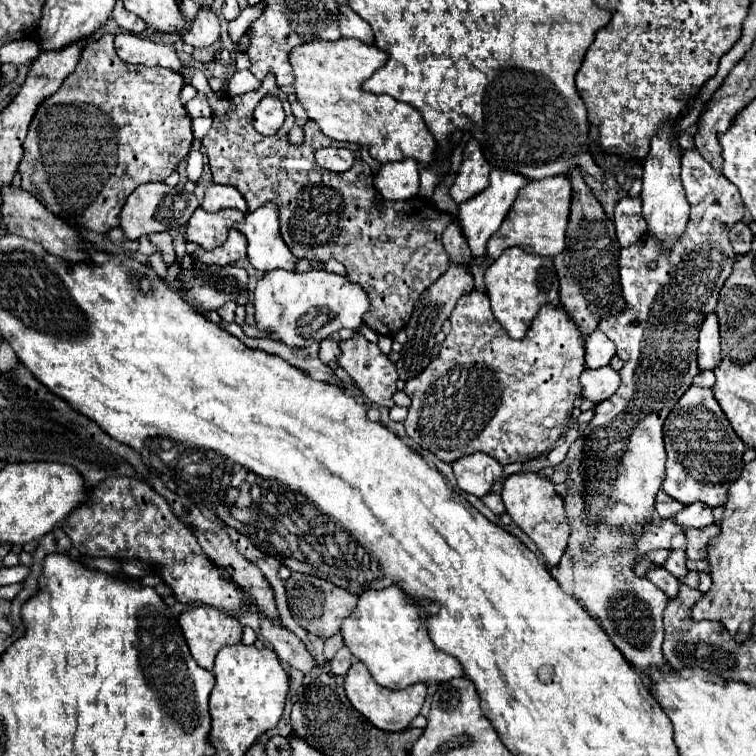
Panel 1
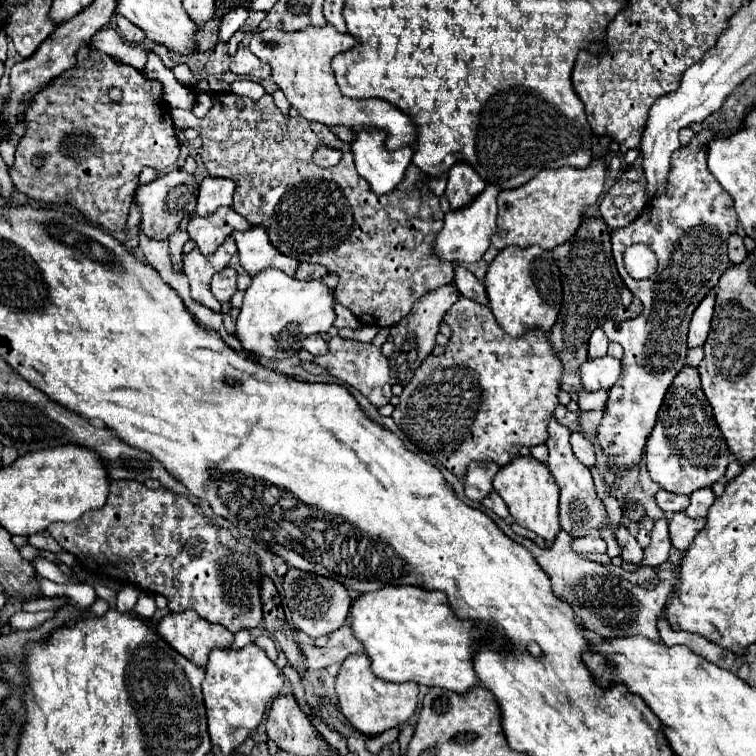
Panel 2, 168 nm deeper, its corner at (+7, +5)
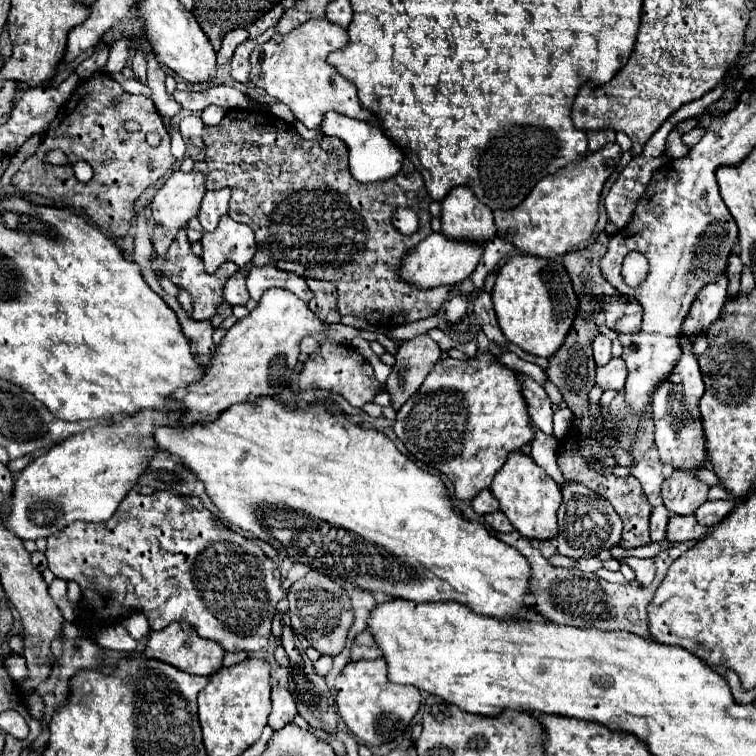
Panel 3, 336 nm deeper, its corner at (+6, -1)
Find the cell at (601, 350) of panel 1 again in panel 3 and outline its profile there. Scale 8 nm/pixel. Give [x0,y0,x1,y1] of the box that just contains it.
[593,334,613,366]

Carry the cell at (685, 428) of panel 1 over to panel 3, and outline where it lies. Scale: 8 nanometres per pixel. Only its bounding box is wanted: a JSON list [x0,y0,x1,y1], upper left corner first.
[653,338,705,472]

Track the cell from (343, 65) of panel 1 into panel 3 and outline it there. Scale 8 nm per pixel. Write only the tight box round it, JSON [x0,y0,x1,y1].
[249,18,373,128]

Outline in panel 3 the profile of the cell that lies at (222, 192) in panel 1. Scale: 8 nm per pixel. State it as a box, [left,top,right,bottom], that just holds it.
[199,188,231,232]

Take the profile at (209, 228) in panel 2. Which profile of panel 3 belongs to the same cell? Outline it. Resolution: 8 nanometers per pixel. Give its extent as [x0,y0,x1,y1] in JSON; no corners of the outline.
[203,216,255,274]

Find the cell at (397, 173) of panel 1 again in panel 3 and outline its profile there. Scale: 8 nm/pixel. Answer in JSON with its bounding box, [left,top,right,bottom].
[321,112,403,182]

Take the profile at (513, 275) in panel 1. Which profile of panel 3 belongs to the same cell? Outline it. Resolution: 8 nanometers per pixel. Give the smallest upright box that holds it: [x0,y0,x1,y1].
[491,254,577,358]

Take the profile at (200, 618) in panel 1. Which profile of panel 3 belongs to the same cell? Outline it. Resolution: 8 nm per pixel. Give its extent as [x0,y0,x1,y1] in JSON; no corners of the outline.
[145,622,225,676]

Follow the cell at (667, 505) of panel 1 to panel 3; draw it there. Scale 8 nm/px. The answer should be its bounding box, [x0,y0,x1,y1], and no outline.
[661,470,709,514]

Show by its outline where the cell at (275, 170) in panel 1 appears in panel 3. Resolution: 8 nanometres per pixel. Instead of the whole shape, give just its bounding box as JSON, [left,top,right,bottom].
[203,110,449,328]

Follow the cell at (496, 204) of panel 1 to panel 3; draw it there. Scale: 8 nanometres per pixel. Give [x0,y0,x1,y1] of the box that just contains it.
[401,234,483,288]

